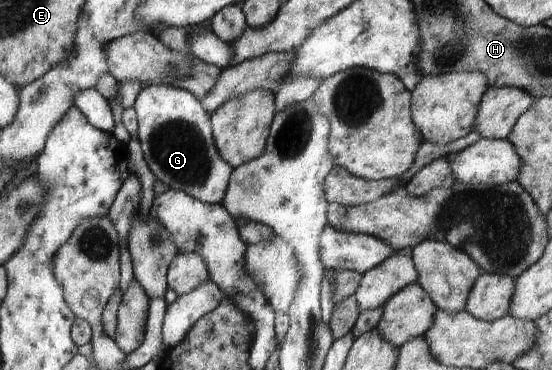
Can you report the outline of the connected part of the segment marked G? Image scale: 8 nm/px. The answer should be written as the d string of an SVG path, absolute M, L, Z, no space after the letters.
M148 85L141 88L132 107L137 115L133 128L141 143L144 160L157 181L162 181L170 189L189 193L198 201L220 205L226 199L230 175L234 170L224 161L215 145L211 115L199 98L193 93L188 93L187 89L173 85Z

